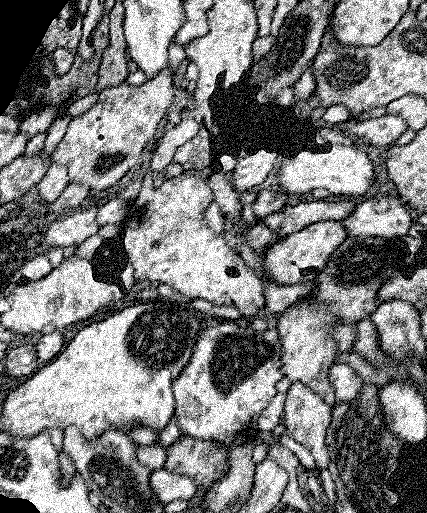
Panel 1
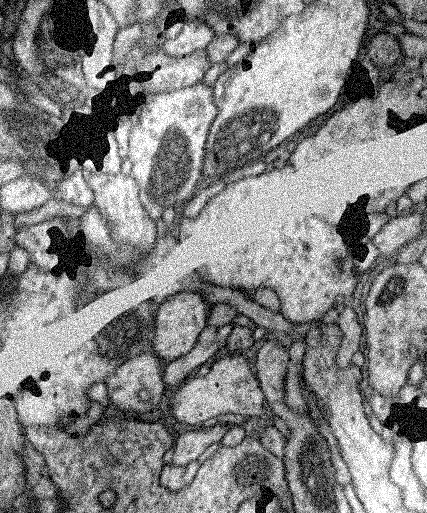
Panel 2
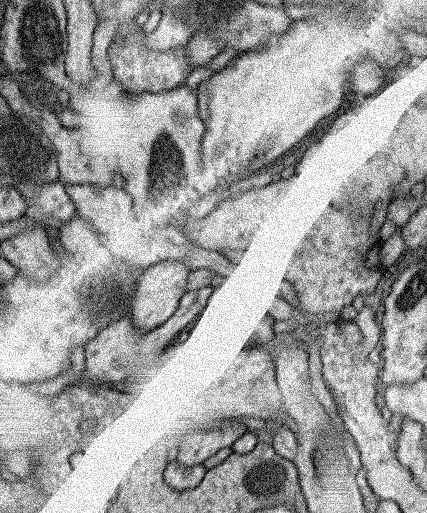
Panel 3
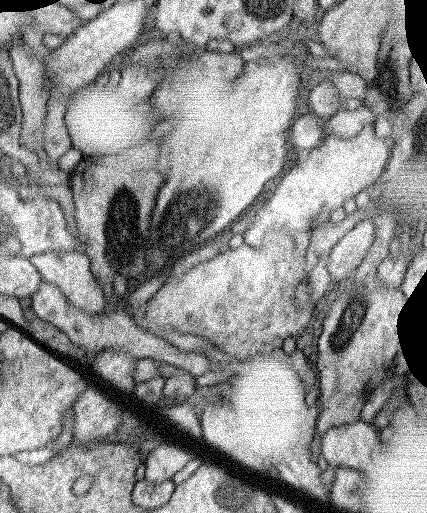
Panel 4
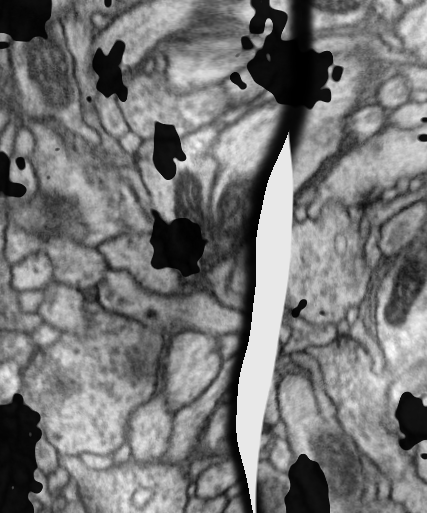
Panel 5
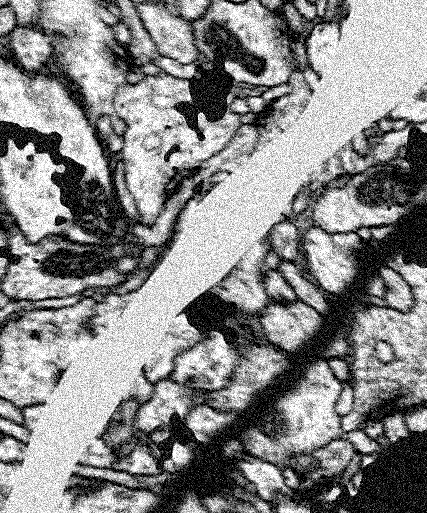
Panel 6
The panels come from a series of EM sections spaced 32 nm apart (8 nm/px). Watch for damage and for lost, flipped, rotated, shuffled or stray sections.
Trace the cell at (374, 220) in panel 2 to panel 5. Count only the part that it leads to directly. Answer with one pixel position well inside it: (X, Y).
(379, 211)

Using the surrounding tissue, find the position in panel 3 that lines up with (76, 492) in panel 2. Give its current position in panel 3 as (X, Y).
(46, 449)

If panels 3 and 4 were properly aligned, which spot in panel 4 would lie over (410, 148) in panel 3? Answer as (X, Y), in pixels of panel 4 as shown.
(330, 178)

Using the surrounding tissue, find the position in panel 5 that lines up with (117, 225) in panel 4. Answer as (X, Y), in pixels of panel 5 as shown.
(186, 208)

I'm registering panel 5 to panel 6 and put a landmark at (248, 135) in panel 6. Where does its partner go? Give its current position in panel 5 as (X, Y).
(326, 335)

